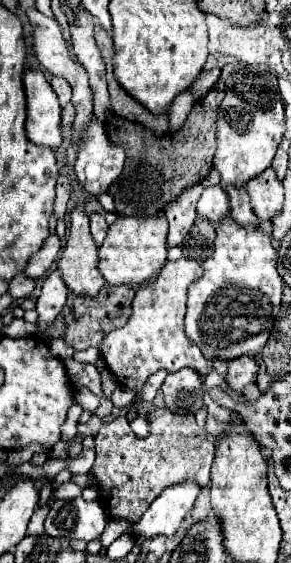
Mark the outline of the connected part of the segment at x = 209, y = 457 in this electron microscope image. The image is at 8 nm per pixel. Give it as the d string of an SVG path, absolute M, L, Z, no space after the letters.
M153 408L147 420L153 428L147 438L137 438L125 416L103 424L95 436L97 460L93 472L99 478L99 502L111 518L123 518L129 524L135 524L167 486L185 480L207 486L213 464L215 442L201 426L197 426L191 414L179 416L169 408Z

